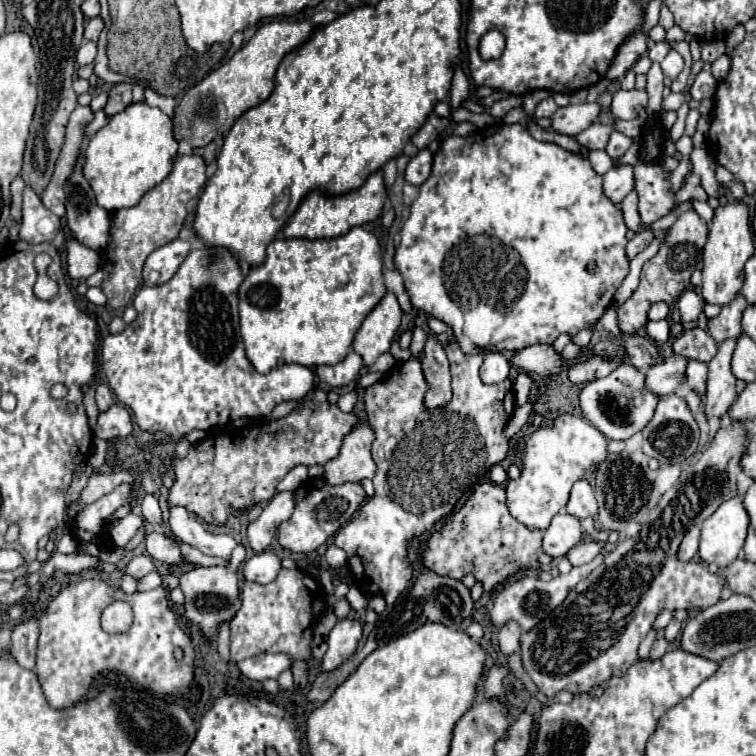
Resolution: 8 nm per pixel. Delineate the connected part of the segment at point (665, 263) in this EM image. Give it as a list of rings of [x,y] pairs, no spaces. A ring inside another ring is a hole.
[[[696,211],[682,213],[676,223],[670,227],[668,237],[664,239],[664,245],[660,247],[660,253],[644,263],[640,285],[632,293],[632,297],[618,307],[618,327],[622,335],[634,335],[638,329],[646,325],[646,315],[652,303],[656,301],[674,301],[680,297],[680,293],[690,285],[692,273],[698,269],[700,263],[700,249],[698,245],[704,245],[708,239],[708,225],[700,219]]]

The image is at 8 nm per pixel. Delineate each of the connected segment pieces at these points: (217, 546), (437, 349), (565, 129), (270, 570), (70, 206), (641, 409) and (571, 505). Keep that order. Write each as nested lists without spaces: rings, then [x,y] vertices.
[[[168,505],[168,523],[174,537],[182,543],[188,543],[190,547],[206,553],[206,555],[218,555],[224,559],[230,559],[236,541],[230,535],[214,535],[206,529],[204,523],[200,523],[190,511],[186,511],[180,505]]]
[[[430,337],[424,347],[424,359],[422,359],[422,369],[424,377],[430,385],[426,393],[426,407],[436,409],[446,405],[452,399],[452,389],[450,389],[450,365],[444,347]]]
[[[570,103],[560,107],[552,117],[552,129],[562,135],[578,135],[588,125],[592,125],[600,115],[598,103]]]
[[[262,551],[244,563],[244,577],[246,581],[256,581],[266,585],[278,577],[280,569],[282,569],[280,557],[272,551]]]
[[[84,151],[76,157],[74,169],[66,179],[66,227],[86,247],[102,251],[110,245],[110,213],[102,209],[84,173]]]
[[[622,363],[616,371],[612,371],[608,377],[590,381],[580,391],[580,407],[586,415],[586,419],[608,439],[628,439],[634,433],[642,431],[646,423],[652,419],[654,409],[658,405],[658,397],[646,389],[646,375],[644,371],[636,369],[630,363]]]
[[[574,483],[572,491],[570,491],[570,499],[568,499],[568,505],[566,505],[566,511],[578,519],[586,517],[586,515],[592,515],[596,517],[598,513],[598,505],[596,505],[596,497],[594,497],[594,491],[590,487],[590,483]]]

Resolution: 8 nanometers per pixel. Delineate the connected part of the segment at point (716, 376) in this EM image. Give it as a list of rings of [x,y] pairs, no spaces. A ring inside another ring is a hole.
[[[734,339],[720,343],[716,357],[708,363],[708,387],[704,395],[706,419],[724,417],[730,405],[736,401],[736,377],[730,371],[730,359],[734,353]]]

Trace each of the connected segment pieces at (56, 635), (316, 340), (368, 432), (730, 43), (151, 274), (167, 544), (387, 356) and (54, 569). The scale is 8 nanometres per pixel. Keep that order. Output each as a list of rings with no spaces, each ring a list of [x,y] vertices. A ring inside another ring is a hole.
[[[76,579],[62,587],[44,617],[40,617],[36,673],[44,695],[54,709],[80,701],[94,679],[102,677],[106,671],[120,671],[132,683],[154,693],[188,693],[194,679],[192,665],[194,649],[188,633],[178,625],[176,613],[168,607],[166,587],[126,595],[120,589],[96,579]],[[114,599],[122,599],[134,609],[132,627],[120,635],[108,635],[100,627],[100,613]],[[176,647],[184,651],[182,659],[174,657]]]
[[[352,227],[346,235],[334,237],[334,239],[274,239],[268,249],[266,249],[266,261],[260,267],[252,267],[248,271],[248,277],[242,281],[240,289],[238,289],[238,297],[240,297],[240,333],[242,333],[242,341],[246,345],[246,355],[250,359],[250,363],[254,365],[254,369],[258,373],[268,373],[270,369],[284,365],[284,363],[298,363],[304,367],[318,367],[318,365],[336,365],[338,361],[342,361],[352,347],[354,335],[360,329],[364,317],[382,301],[382,297],[386,295],[386,285],[384,285],[384,277],[382,277],[382,249],[380,243],[376,239],[374,233],[364,231],[362,227]]]
[[[360,421],[354,429],[344,437],[340,455],[324,465],[324,479],[330,485],[342,485],[348,481],[372,479],[376,475],[376,463],[370,455],[370,447],[374,441],[374,429]]]
[[[737,25],[725,39],[727,52],[732,51],[738,43],[742,42],[744,37],[746,36],[746,31],[743,25]]]
[[[174,239],[162,245],[160,249],[156,249],[144,263],[144,271],[142,271],[144,283],[148,287],[154,287],[170,281],[170,277],[174,275],[174,269],[178,269],[178,265],[182,263],[182,257],[186,257],[188,251],[190,251],[190,243],[182,239]]]
[[[150,533],[146,537],[146,549],[154,559],[158,559],[162,563],[168,563],[168,565],[188,563],[180,551],[180,545],[172,539],[168,539],[164,533]]]
[[[386,352],[378,358],[376,364],[370,367],[363,366],[360,371],[360,375],[365,375],[369,371],[379,371],[385,373],[388,372],[392,367],[394,367],[395,364],[395,358],[389,352]]]
[[[54,551],[50,555],[50,559],[42,565],[42,575],[44,577],[52,577],[56,573],[68,573],[68,575],[76,575],[80,571],[86,569],[98,569],[98,557],[90,557],[90,555],[62,555],[58,551]]]

